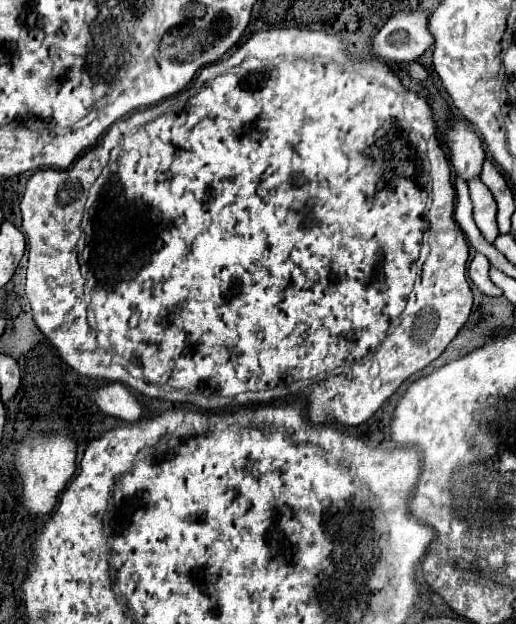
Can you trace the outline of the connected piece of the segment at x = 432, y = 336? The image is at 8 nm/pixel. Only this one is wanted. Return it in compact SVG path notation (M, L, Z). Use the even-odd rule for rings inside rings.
M259 31L229 59L219 63L223 65L213 63L204 66L185 91L114 122L107 135L91 151L79 157L69 169L39 169L27 181L27 189L21 199L21 231L29 239L25 291L33 309L33 319L41 333L59 351L61 359L77 373L91 379L109 383L119 381L149 397L179 403L187 401L203 409L231 405L231 397L247 391L255 393L249 399L255 403L269 403L269 393L271 401L283 399L287 395L305 395L311 423L337 421L343 425L361 425L401 387L405 379L409 379L415 371L425 369L445 351L445 347L467 321L473 305L473 295L465 275L467 241L453 219L455 189L451 183L451 167L435 135L432 110L425 98L411 93L409 89L403 89L399 77L393 71L387 73L389 67L384 62L370 56L347 55L345 43L339 37L319 31ZM307 47L309 51L315 51L313 55L317 57L305 57ZM93 193L97 198L93 204L95 215L91 219L93 233L87 247L89 259L85 277L89 290L85 286L83 293L83 277L77 263L77 241L81 235L79 223L83 217L83 205L86 207L87 195Z

